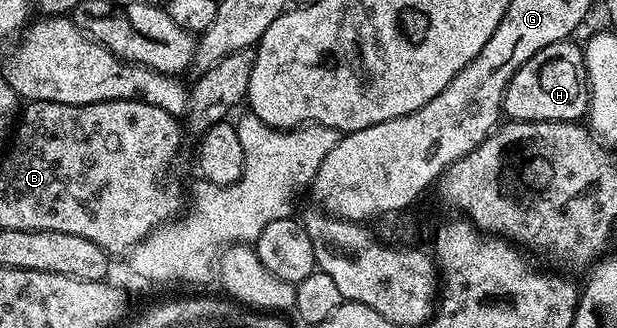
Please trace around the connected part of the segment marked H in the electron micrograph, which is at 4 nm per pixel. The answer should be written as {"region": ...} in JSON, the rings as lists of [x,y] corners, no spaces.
{"region":[[[561,41],[559,43],[552,43],[551,46],[544,47],[543,50],[539,50],[538,54],[533,55],[531,58],[527,60],[516,71],[516,73],[512,76],[511,82],[505,88],[504,96],[501,101],[502,113],[510,120],[510,121],[531,121],[533,123],[537,123],[539,121],[557,121],[557,120],[568,120],[570,122],[577,122],[586,117],[589,109],[589,90],[588,90],[588,72],[585,68],[585,57],[584,57],[584,49],[579,45],[575,44],[575,41]]]}

